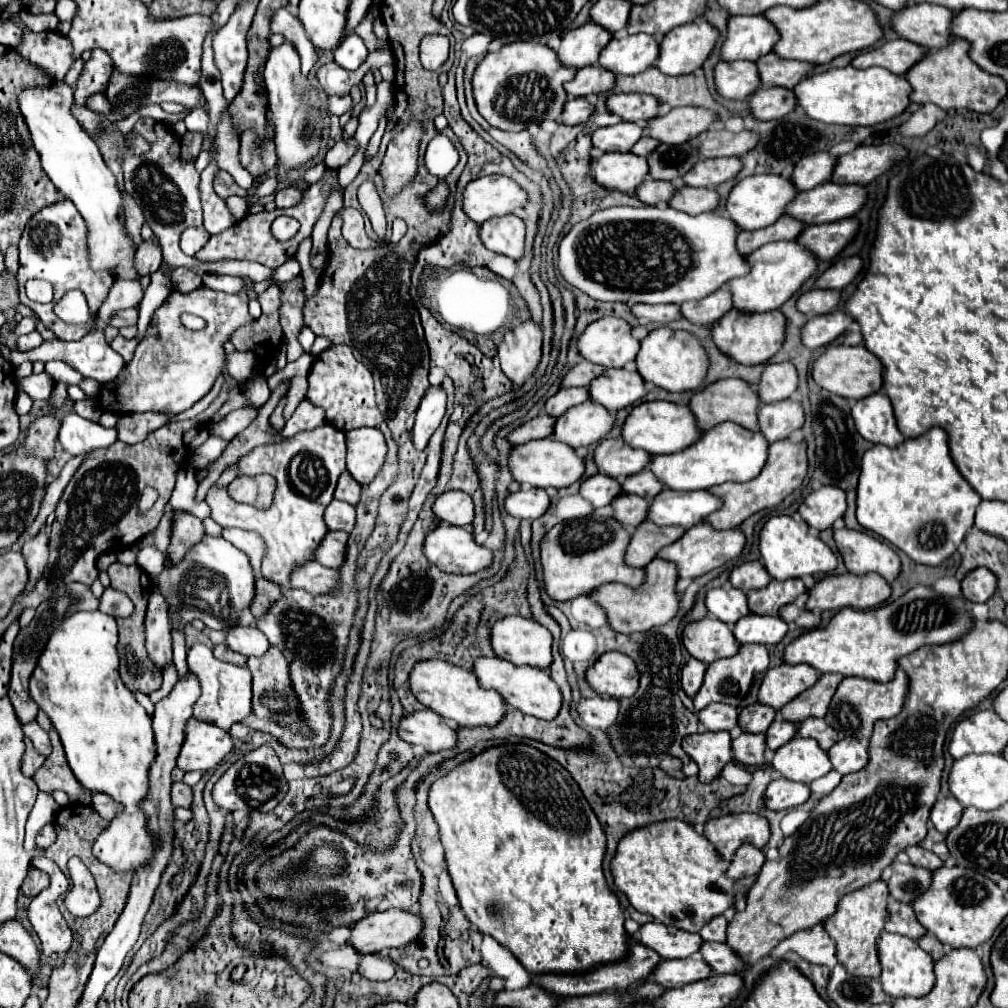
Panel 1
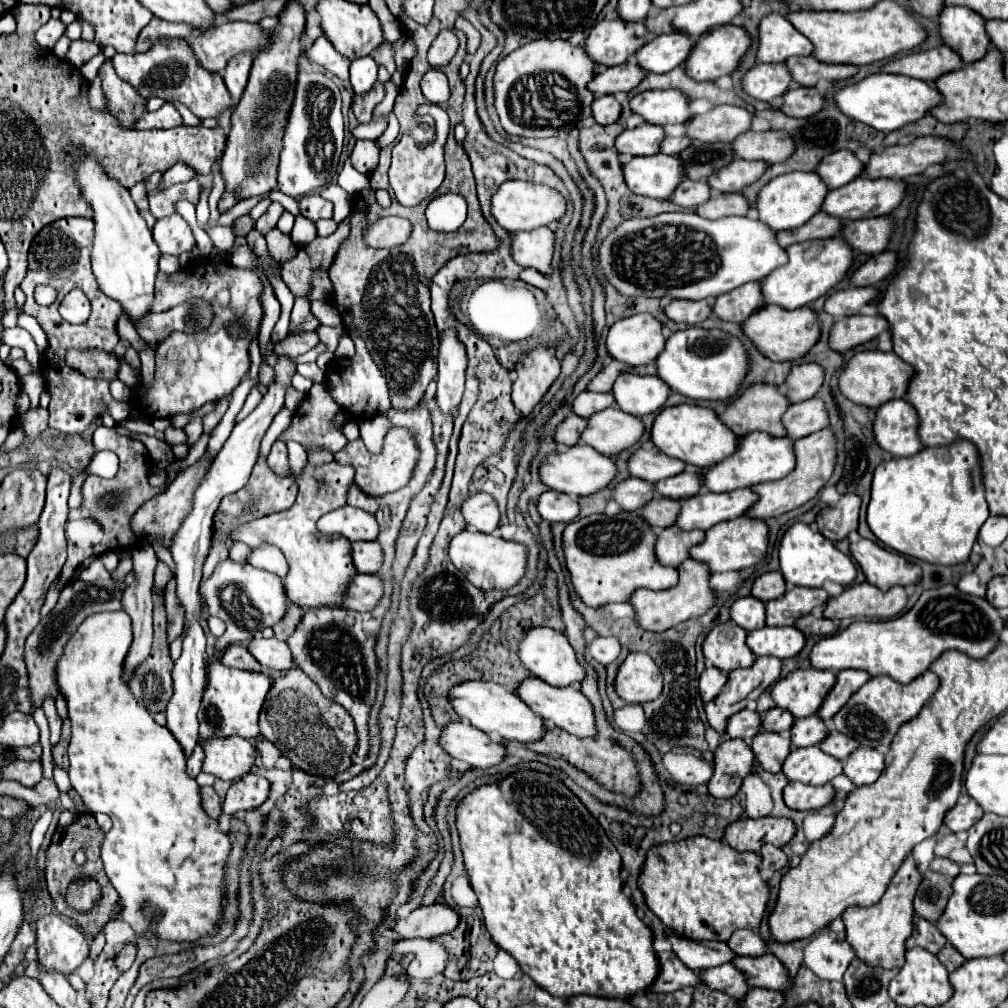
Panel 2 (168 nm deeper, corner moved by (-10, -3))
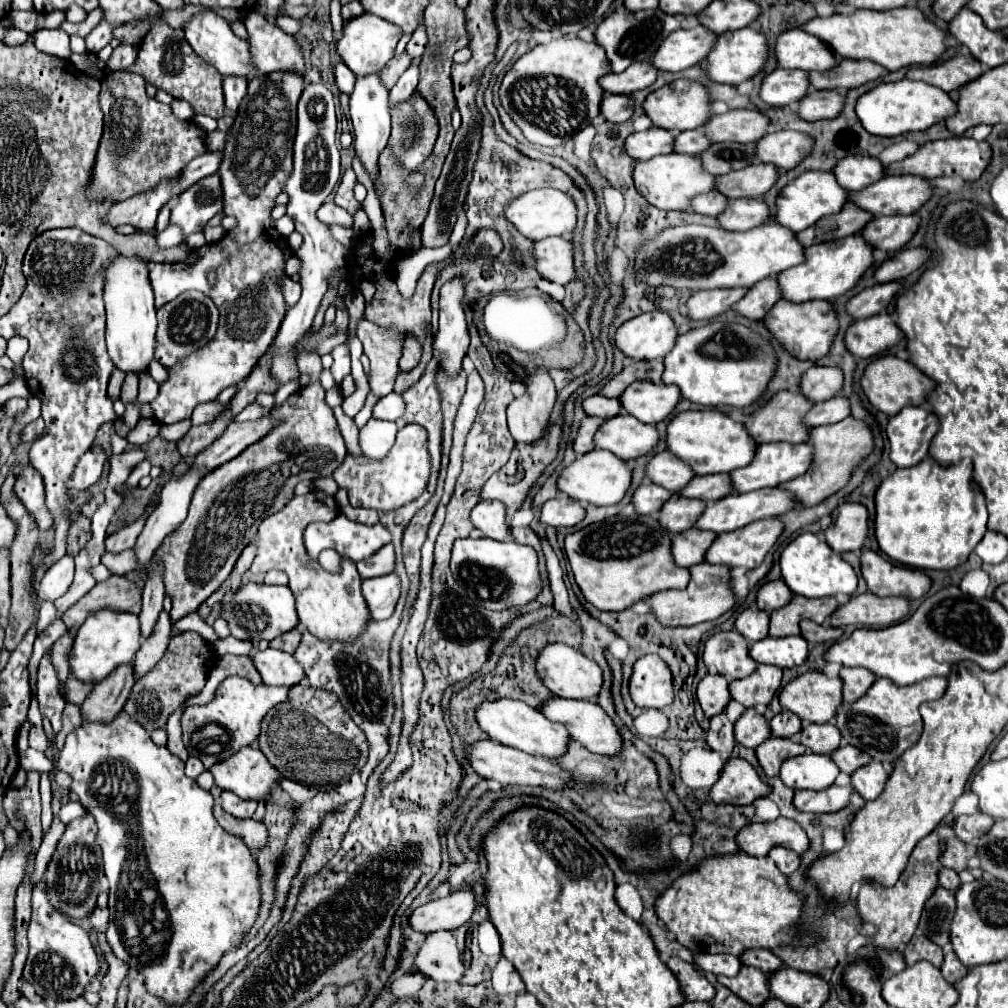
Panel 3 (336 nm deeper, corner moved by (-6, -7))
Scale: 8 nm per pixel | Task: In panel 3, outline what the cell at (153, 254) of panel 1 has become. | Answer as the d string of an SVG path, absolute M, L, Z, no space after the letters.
M214 173L178 197L178 203L170 213L170 225L178 225L186 239L188 235L202 231L218 211L222 211L222 187L220 177Z

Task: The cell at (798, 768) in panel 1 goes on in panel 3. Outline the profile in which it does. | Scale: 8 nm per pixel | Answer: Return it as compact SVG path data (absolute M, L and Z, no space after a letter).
M804 753L782 763L780 779L792 789L826 789L834 783L840 769L828 755Z

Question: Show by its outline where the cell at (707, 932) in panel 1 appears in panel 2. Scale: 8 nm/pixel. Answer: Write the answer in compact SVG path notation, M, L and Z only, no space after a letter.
M738 929L738 933L730 937L728 947L740 957L760 957L766 953L764 939L750 929Z

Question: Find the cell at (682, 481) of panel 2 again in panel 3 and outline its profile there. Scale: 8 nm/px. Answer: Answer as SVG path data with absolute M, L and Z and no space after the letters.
M728 473L720 475L696 475L692 481L678 491L682 497L688 499L700 499L700 501L716 501L718 497L726 497L732 493Z

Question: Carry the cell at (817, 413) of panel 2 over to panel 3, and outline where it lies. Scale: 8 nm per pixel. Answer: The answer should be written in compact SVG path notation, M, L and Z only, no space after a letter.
M832 397L824 403L814 403L814 407L804 415L806 427L818 427L818 425L830 425L846 419L850 415L850 405L846 397Z

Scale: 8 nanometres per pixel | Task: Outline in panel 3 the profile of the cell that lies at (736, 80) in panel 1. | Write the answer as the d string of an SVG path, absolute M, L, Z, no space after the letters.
M774 69L762 79L760 99L772 107L798 103L808 91L808 73L792 69Z

